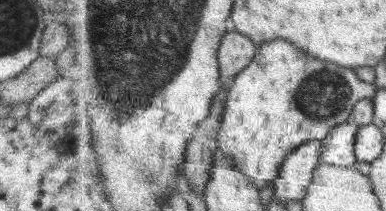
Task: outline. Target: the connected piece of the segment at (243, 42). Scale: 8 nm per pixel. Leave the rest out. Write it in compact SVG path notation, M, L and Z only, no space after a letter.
M231 29L224 38L220 48L220 66L222 67L222 82L232 87L238 74L258 56L259 44L251 38L243 36L241 32Z

